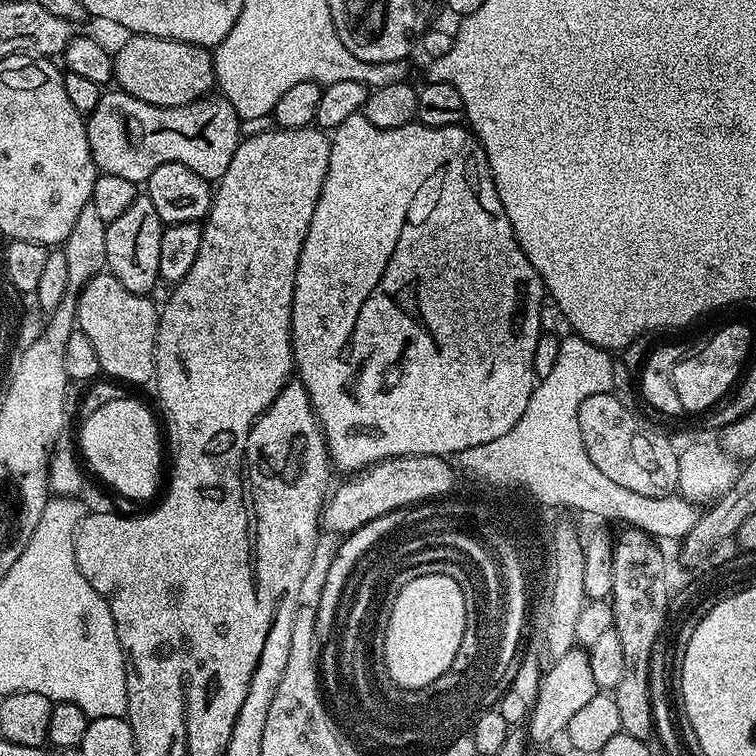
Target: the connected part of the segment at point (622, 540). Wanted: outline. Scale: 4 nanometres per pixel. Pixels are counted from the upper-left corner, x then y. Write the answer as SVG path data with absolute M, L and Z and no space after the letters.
M631 526L621 529L620 533L615 533L612 546L612 627L622 641L623 659L622 679L618 681L614 695L622 718L622 730L647 741L654 732L650 706L650 650L654 650L654 641L668 613L668 564L660 553L661 545L653 537Z

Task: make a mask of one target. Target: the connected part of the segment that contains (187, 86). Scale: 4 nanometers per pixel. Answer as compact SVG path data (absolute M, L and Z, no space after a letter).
M132 34L127 39L120 49L115 49L112 61L114 84L119 91L163 108L186 106L213 91L216 75L209 49L157 36Z

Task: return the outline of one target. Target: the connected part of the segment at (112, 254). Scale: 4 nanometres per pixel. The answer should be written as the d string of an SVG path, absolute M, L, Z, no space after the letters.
M146 194L137 195L134 202L118 218L108 221L106 230L106 268L126 290L139 296L148 296L151 288L158 284L158 250L162 246L162 234L165 225L158 218L158 210L154 210L154 202Z

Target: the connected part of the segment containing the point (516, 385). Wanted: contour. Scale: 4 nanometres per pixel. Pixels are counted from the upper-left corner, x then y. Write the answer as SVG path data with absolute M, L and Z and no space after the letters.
M357 114L346 118L342 126L338 126L330 136L330 162L326 170L326 178L322 182L322 194L318 198L318 206L314 206L314 218L310 218L310 230L306 230L306 242L302 242L302 254L298 258L298 270L294 274L294 298L292 299L292 353L296 359L296 372L308 397L312 408L320 420L320 429L324 432L324 440L328 443L328 455L331 463L336 464L344 471L344 474L358 472L362 468L369 468L377 464L379 460L385 460L391 456L443 456L451 457L466 450L469 444L481 444L482 442L494 442L494 438L502 438L518 418L522 418L522 410L530 402L530 394L536 388L537 374L534 370L534 346L538 346L538 338L542 335L540 328L540 303L546 300L546 289L538 270L530 266L530 258L518 246L518 238L514 238L514 230L510 226L510 218L506 218L506 210L502 206L502 198L498 198L498 190L494 186L492 171L488 165L488 156L476 135L467 127L455 124L454 126L438 126L431 128L419 122L413 122L406 126L398 126L394 130L382 130L374 126L363 116Z

